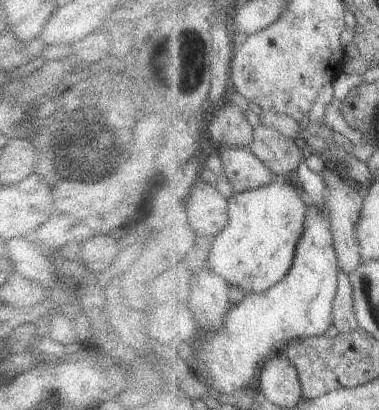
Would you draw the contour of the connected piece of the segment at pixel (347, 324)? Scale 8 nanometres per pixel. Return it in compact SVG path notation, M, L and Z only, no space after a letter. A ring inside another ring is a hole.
M341 269L339 276L339 294L336 295L334 307L334 325L339 333L346 334L360 328L359 317L354 300L355 288L350 275Z

